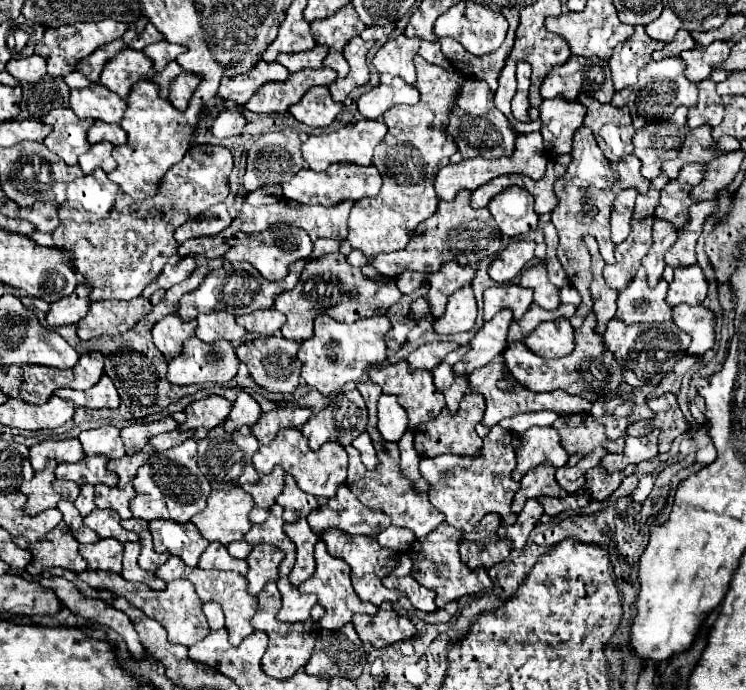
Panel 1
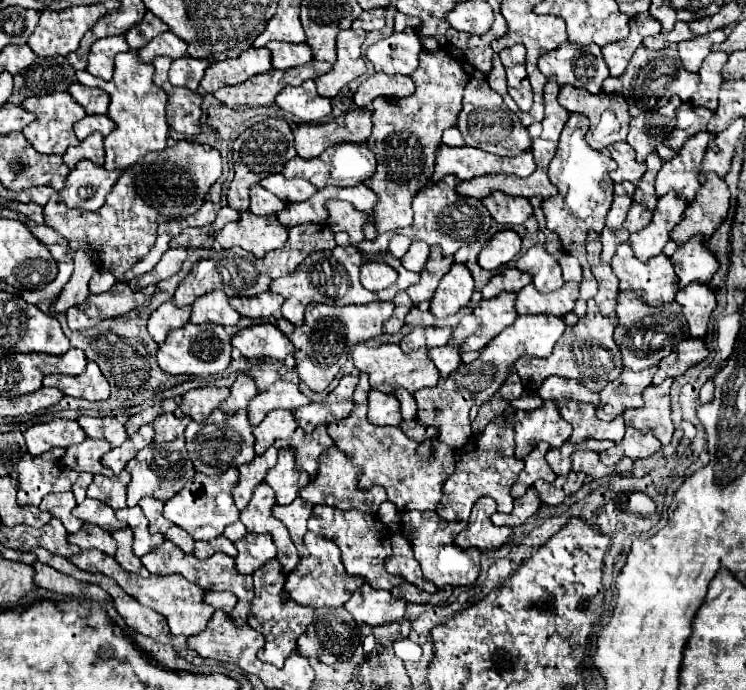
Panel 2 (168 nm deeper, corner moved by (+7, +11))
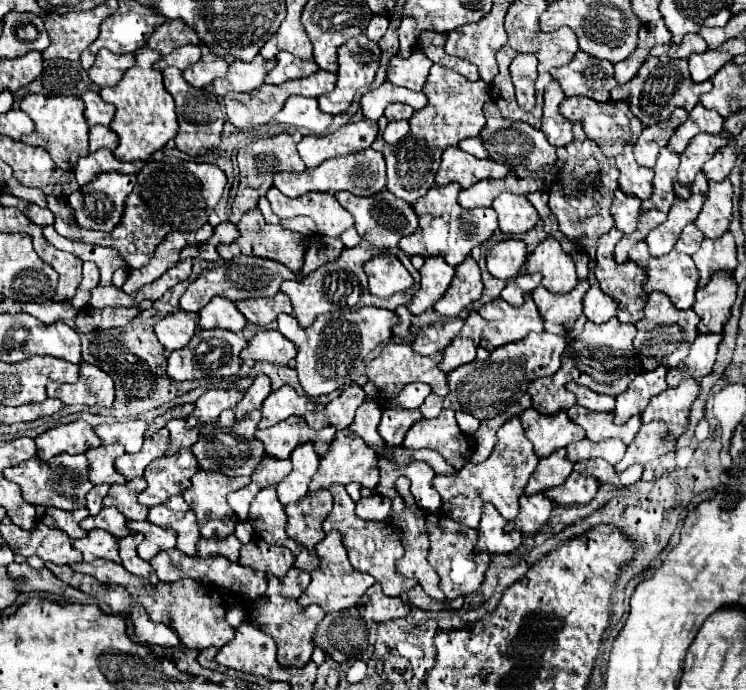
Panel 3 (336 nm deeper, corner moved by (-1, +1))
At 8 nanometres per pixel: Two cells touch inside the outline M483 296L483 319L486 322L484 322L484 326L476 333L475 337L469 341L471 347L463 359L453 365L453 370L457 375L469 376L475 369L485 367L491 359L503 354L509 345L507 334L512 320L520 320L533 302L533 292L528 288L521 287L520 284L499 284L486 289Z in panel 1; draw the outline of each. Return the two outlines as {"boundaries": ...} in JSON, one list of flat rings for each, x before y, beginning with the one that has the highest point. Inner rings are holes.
{"boundaries":[[[499,284,486,289,483,296,484,321,505,308,513,311,513,320,520,320,533,302,533,292,520,284]],[[505,308,498,311,494,318,484,322,482,329,469,341,469,351,453,365,454,372,469,376,475,369,485,367,491,359,503,354,509,345,507,334,512,320,513,311]]]}

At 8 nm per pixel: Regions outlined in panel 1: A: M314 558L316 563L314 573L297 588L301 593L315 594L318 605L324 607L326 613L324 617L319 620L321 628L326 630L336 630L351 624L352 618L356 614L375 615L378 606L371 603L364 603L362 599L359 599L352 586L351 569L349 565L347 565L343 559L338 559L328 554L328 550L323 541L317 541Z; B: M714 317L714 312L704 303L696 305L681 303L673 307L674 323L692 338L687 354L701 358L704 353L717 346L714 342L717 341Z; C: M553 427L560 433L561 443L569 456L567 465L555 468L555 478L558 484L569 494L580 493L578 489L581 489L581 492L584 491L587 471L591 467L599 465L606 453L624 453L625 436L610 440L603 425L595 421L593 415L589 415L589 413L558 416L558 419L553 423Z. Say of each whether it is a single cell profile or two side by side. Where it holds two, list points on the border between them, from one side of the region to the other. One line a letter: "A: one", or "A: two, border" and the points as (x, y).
A: one
B: one
C: two, border (608, 451), (603, 446), (598, 445), (571, 465), (566, 465)

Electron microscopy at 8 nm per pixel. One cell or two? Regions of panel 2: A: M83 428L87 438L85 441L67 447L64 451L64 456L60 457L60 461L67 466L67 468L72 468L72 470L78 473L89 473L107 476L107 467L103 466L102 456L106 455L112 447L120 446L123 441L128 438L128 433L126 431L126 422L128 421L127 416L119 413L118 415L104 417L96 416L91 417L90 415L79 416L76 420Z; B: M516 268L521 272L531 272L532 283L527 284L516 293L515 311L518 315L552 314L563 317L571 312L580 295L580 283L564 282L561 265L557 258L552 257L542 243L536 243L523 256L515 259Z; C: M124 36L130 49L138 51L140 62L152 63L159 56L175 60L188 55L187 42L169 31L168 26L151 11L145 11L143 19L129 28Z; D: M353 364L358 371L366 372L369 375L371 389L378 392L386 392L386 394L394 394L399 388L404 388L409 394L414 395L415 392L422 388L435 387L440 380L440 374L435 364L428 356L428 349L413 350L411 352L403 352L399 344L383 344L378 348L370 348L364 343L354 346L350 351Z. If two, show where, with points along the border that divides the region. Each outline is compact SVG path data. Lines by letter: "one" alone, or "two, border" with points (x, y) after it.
A: two, border (87, 438), (102, 438), (112, 446)
B: two, border (532, 283), (538, 291), (543, 293), (552, 291), (565, 283)
C: two, border (168, 31), (155, 35), (137, 50)
D: one

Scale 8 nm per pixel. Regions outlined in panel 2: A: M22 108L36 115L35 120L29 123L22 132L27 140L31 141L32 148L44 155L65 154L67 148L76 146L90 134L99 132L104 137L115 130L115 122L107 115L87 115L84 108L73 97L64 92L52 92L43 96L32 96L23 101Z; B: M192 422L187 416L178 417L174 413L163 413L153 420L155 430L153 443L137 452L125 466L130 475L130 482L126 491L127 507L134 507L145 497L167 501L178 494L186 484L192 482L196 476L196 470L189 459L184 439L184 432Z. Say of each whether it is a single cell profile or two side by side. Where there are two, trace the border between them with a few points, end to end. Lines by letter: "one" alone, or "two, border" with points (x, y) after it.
A: two, border (87, 115), (73, 125), (74, 134), (79, 140)
B: two, border (183, 437), (170, 439), (165, 442), (153, 442)

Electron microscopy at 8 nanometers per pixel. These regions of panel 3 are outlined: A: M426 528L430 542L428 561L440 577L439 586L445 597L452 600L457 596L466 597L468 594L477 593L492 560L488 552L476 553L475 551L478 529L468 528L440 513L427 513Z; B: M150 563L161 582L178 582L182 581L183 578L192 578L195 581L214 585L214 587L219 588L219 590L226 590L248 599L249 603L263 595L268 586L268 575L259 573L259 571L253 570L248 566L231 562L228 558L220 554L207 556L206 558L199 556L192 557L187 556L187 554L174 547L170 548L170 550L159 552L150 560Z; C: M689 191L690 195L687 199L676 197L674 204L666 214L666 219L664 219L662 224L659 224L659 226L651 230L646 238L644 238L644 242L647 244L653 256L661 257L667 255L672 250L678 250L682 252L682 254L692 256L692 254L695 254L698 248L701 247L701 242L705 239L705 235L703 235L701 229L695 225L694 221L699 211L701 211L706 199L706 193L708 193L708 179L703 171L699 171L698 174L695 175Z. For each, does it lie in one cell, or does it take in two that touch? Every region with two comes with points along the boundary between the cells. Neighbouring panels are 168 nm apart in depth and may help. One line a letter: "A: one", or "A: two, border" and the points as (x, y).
A: one
B: one
C: two, border (693, 222), (691, 221), (681, 231), (673, 244), (674, 249)

